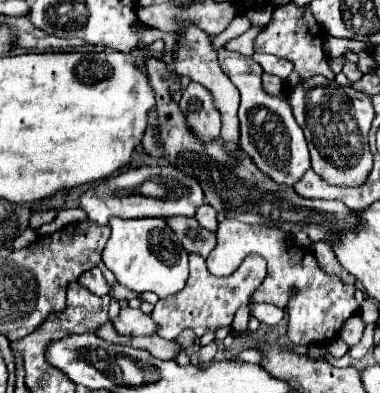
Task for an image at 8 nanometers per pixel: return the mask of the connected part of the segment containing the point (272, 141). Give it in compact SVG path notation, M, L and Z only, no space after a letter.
M225 47L217 49L219 65L223 73L231 79L231 83L241 93L241 105L239 105L239 125L241 125L241 149L253 159L253 163L275 183L293 187L303 173L311 167L309 165L309 151L303 137L303 129L297 125L291 105L285 99L271 97L261 87L261 65L251 61L251 57L243 57L239 53L227 51Z

